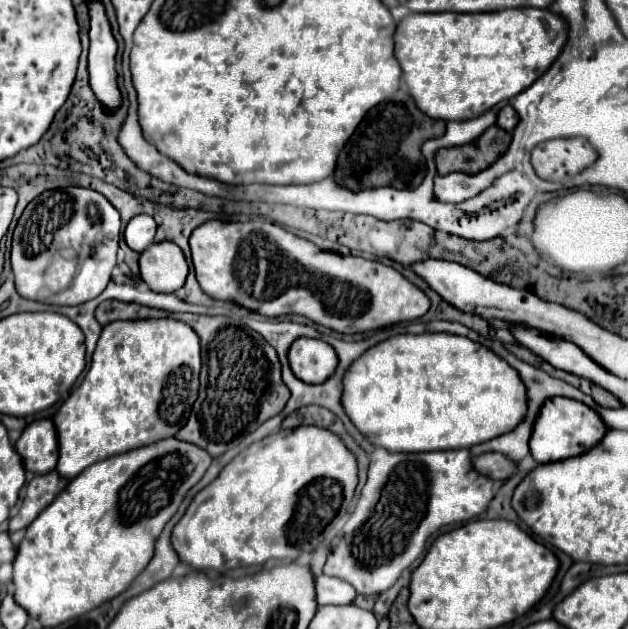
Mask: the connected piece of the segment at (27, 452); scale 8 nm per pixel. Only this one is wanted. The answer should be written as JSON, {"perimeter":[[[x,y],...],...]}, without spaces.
{"perimeter":[[[50,418],[34,420],[16,442],[16,450],[24,460],[26,470],[34,474],[48,474],[58,462],[58,434]]]}

